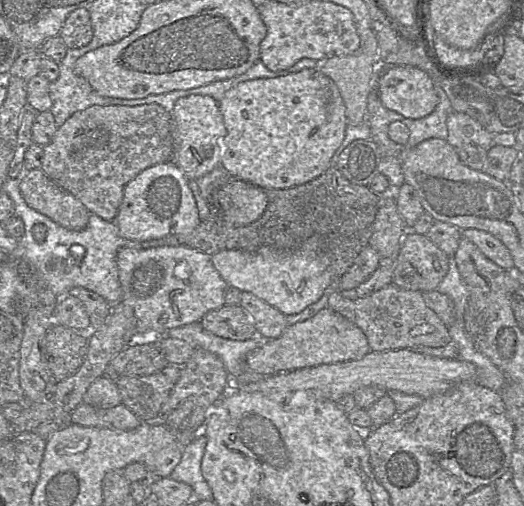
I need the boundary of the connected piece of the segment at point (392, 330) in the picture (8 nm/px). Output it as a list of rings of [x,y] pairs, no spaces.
[[[391,283],[365,298],[345,298],[340,291],[331,292],[328,307],[359,327],[365,334],[371,351],[440,348],[451,343],[448,327],[424,302],[420,291],[405,290]]]

